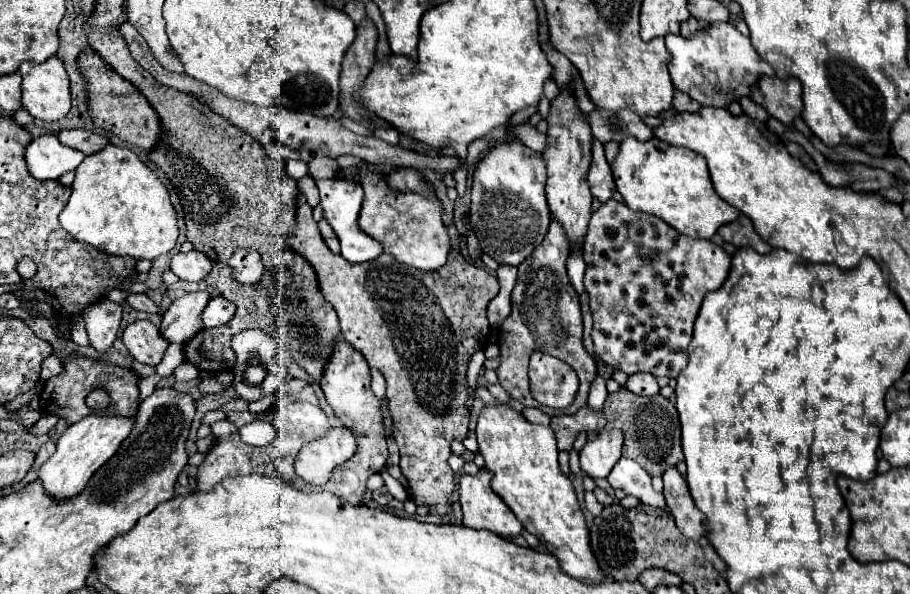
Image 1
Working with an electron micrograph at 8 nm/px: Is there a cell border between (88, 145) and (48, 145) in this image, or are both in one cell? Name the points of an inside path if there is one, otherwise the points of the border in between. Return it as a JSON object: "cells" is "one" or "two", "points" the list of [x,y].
{"cells":"two","points":[[56,131],[58,138],[66,146],[69,146],[70,148],[75,148],[76,150],[83,152],[85,156]]}

